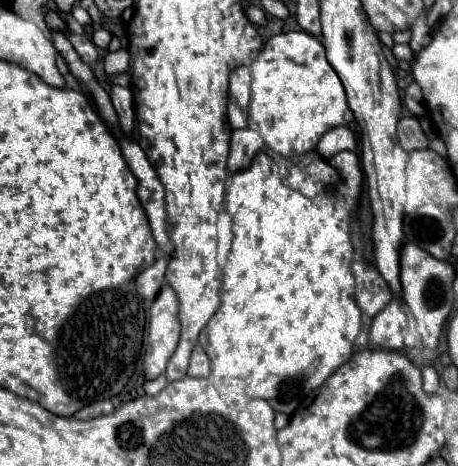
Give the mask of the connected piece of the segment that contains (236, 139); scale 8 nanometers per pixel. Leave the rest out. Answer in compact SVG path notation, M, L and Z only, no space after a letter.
M248 126L248 128L234 130L232 138L230 138L230 158L228 158L230 172L248 168L252 158L262 150L262 146L264 146L264 142L256 128Z

